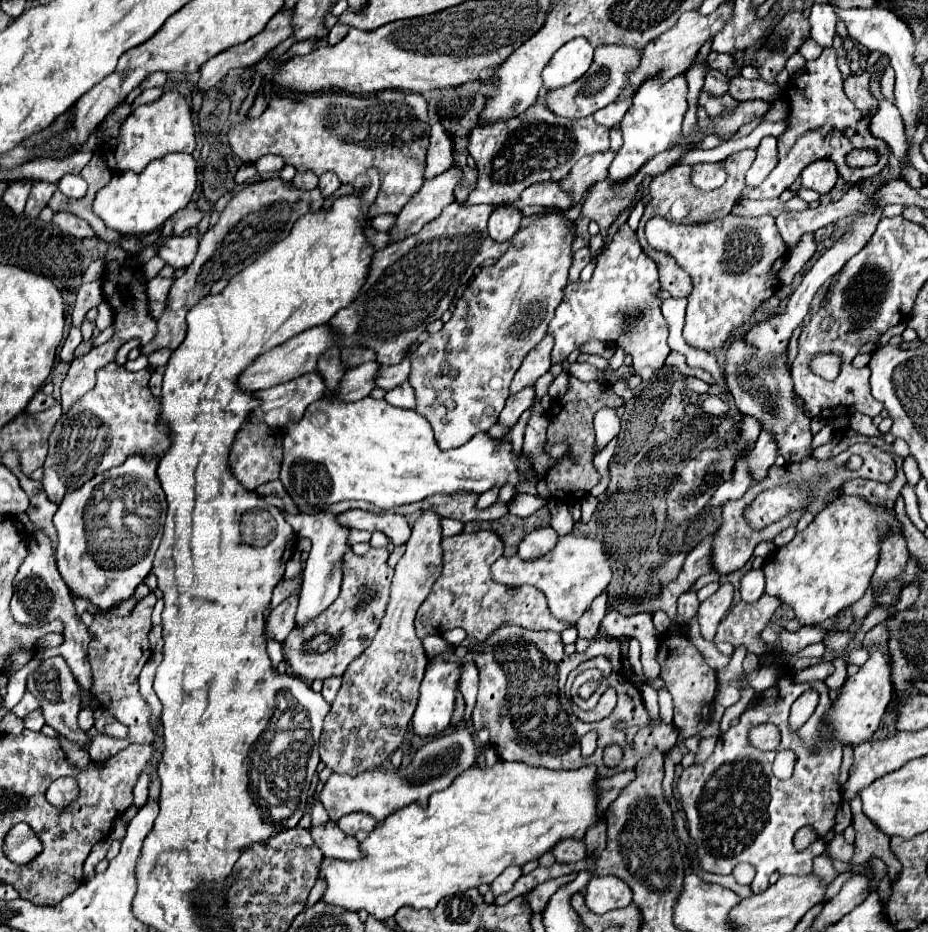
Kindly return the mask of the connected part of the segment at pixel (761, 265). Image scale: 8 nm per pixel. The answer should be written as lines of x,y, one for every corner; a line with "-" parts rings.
725,216
721,220
681,226
665,218
647,222
647,240
655,250
671,254
693,278
693,292
685,314
683,338
697,350
719,350
729,334
751,320
753,312
779,288
779,270
787,260
787,246
779,238
773,216
741,218

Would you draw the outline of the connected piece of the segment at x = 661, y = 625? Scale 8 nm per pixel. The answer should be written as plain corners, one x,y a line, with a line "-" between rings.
662,610
655,611
652,615
652,620
656,630
660,634
666,632
671,622
668,615

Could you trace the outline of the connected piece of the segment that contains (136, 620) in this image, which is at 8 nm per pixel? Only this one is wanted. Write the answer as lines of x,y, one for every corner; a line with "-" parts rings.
151,592
145,596
129,618
121,618
115,614
95,614
93,624
89,626
91,642
89,642
89,662
93,668
93,688
91,696
107,708
121,724
129,728
127,740
131,744
151,744
153,742
153,730
149,726
151,718
151,706
143,700
139,692
139,672
143,670
145,662
151,658
151,648
147,634
151,630
151,612
157,598

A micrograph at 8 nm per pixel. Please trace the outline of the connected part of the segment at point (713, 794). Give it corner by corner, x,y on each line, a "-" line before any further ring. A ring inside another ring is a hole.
787,676
787,680
777,680
765,694
765,704
745,710
741,722
719,738
715,752
705,762
685,768
677,782
677,792
687,814
689,836
697,846
695,856
701,868
711,874
731,874
739,862
747,862
757,870
751,884
753,894
767,890
773,872
779,872
781,876
803,876
813,872
813,858
825,852
825,842
821,838
835,826
835,812
841,804
837,784
841,744
831,740
831,730
821,724
831,706
825,682
815,680
795,684
-
805,690
817,690
819,704
797,732
789,732
789,708
-
765,722
775,724
781,732
781,744
775,752
761,752
749,744
749,730
-
785,748
797,754
797,762
793,776
789,780
779,780
771,774
771,764
775,754
-
814,748
817,753
813,752
-
803,826
811,826
817,832
817,842
809,844
807,850
797,852
793,848
793,836

